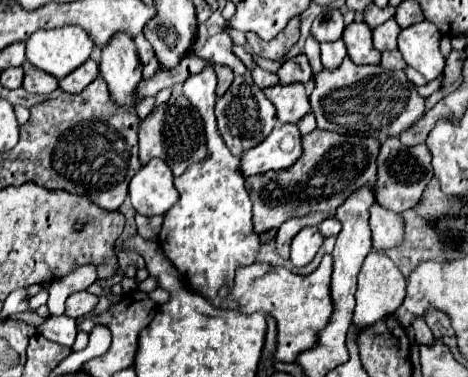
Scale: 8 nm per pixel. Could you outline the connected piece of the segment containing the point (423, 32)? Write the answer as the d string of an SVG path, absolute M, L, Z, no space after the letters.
M428 21L402 29L398 35L398 49L404 61L422 73L426 81L432 81L444 69L446 61L440 53L440 39L440 31Z

